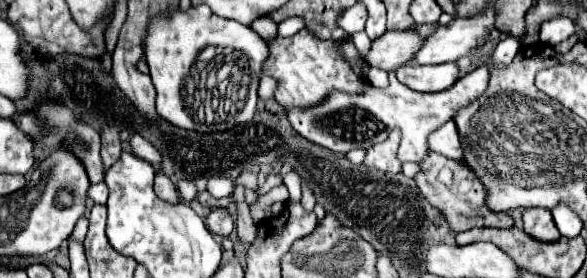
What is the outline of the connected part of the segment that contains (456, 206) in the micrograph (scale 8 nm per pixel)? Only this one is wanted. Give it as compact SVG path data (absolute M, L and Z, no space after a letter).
M431 152L421 162L421 172L415 176L415 182L421 190L421 194L445 214L445 220L449 222L449 228L453 234L465 232L475 226L491 226L491 228L513 228L513 216L511 214L499 214L485 206L485 186L483 182L463 164L451 158L445 158L441 154Z

